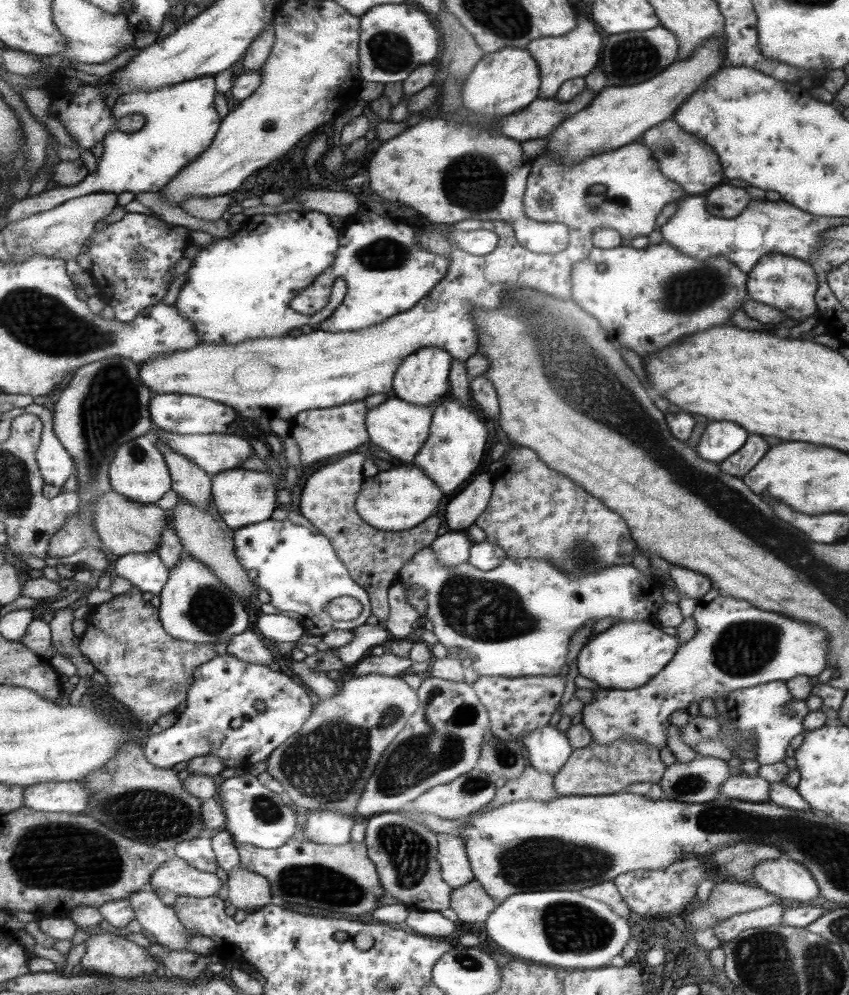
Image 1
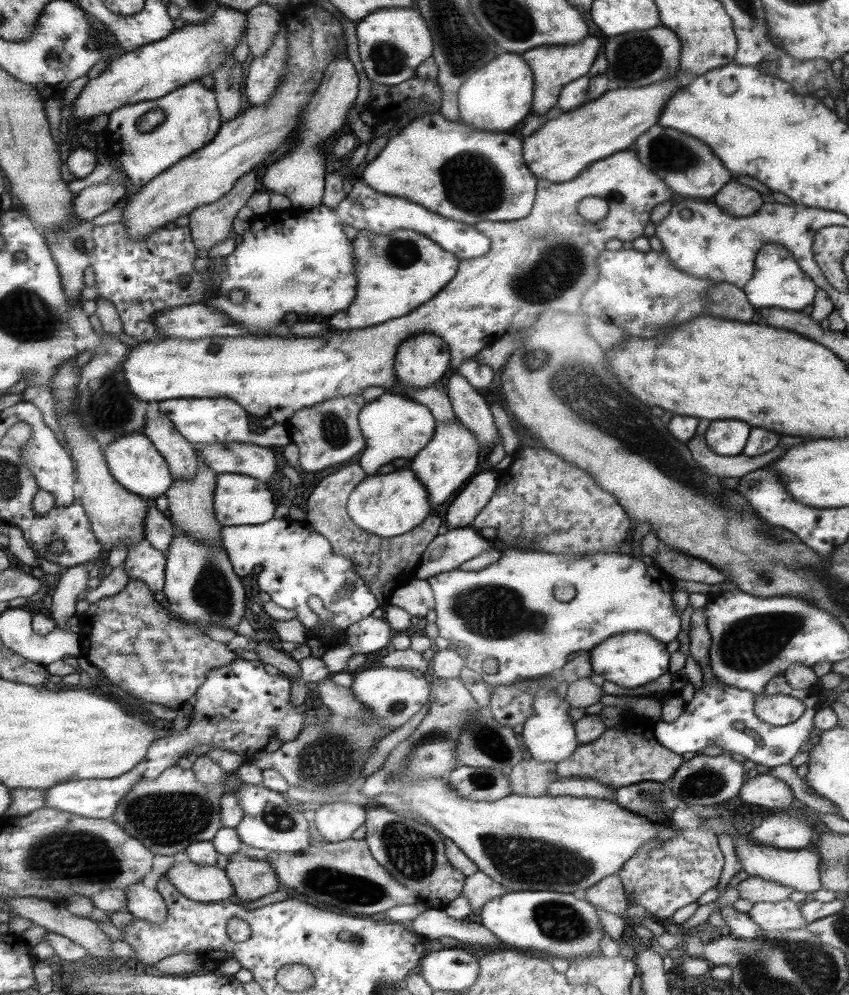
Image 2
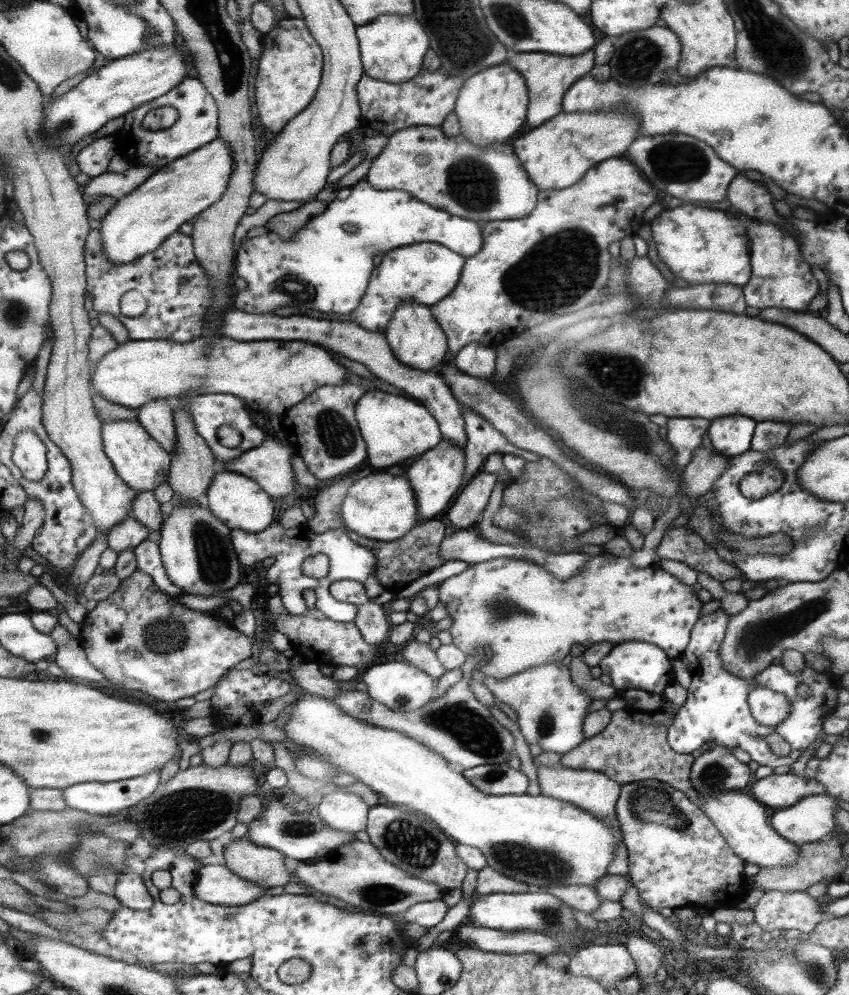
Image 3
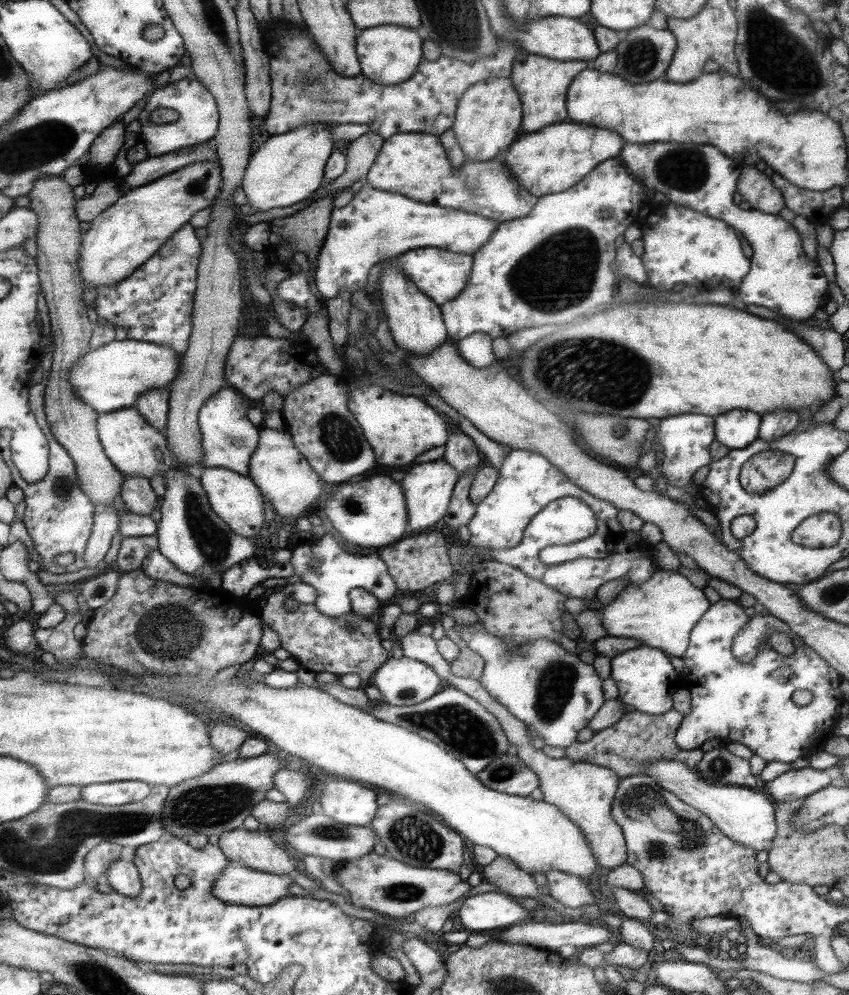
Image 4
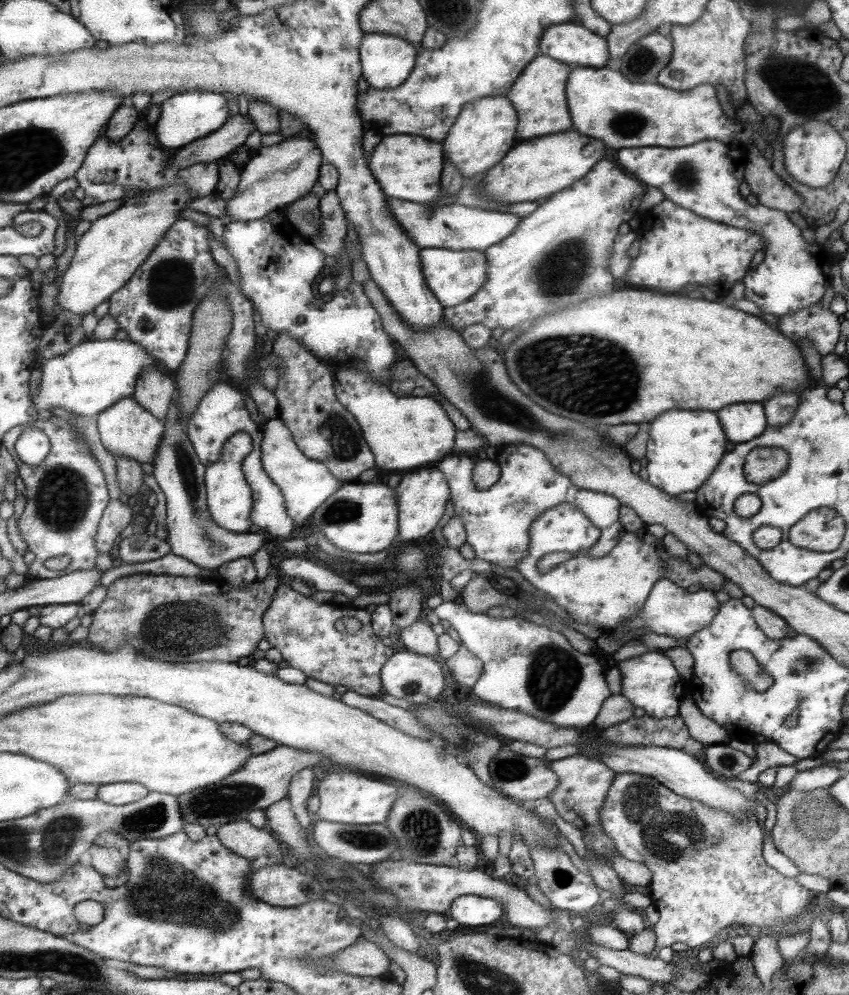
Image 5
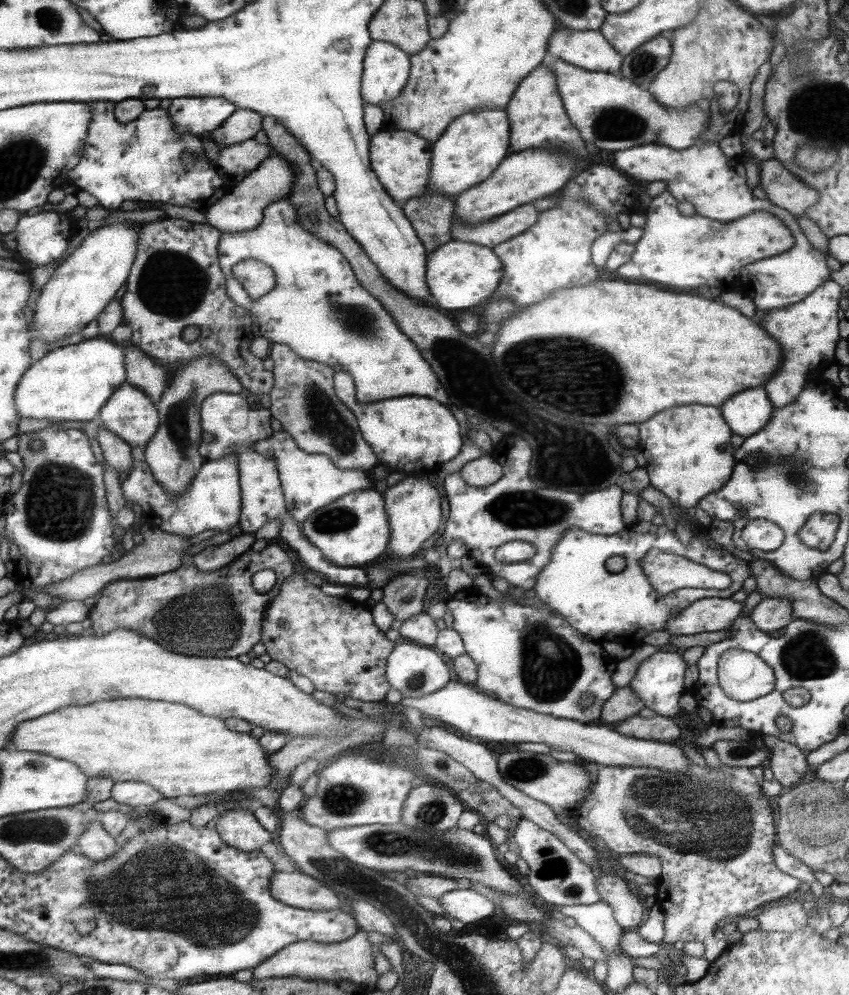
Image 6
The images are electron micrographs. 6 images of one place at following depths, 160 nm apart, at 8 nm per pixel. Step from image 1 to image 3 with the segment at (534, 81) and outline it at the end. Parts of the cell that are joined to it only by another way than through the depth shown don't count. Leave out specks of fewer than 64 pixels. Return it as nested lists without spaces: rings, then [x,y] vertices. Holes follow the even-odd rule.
[[[507,62],[472,74],[462,82],[454,102],[454,113],[460,124],[460,134],[469,144],[488,147],[489,144],[503,144],[507,138],[521,128],[525,112],[529,107],[529,92],[523,78]]]

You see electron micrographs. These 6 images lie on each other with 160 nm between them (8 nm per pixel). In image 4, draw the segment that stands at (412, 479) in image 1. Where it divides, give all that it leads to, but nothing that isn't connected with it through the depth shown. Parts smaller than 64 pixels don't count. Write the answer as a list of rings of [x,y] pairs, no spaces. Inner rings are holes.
[[[373,476],[357,482],[347,492],[339,486],[331,491],[331,498],[325,503],[326,516],[345,542],[365,548],[381,548],[393,544],[405,536],[408,526],[406,497],[399,484],[398,480],[389,480],[385,476]]]

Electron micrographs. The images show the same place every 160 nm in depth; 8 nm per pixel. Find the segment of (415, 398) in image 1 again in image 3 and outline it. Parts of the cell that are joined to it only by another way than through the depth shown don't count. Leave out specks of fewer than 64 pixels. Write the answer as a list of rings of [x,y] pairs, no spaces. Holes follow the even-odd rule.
[[[416,302],[400,304],[394,311],[390,322],[387,323],[383,335],[394,356],[401,364],[409,368],[431,370],[443,360],[443,356],[447,352],[446,333],[438,325],[438,321],[434,319],[428,306]]]

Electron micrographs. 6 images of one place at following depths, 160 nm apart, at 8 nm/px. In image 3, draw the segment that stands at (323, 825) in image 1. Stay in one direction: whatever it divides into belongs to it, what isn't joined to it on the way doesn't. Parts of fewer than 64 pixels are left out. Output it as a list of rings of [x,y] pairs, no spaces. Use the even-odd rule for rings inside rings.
[[[334,786],[331,794],[322,797],[317,810],[323,822],[333,830],[353,834],[365,830],[369,807],[345,787]]]

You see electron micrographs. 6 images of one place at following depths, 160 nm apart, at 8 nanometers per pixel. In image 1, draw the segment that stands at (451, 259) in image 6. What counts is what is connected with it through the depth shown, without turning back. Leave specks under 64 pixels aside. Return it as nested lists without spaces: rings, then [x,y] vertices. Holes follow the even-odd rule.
[[[358,213],[346,219],[345,225],[339,229],[339,248],[334,256],[333,263],[319,276],[311,286],[303,289],[294,296],[290,307],[303,314],[317,314],[330,303],[331,286],[335,279],[346,282],[346,296],[342,303],[335,308],[331,316],[321,324],[325,332],[351,332],[379,324],[390,316],[409,311],[415,303],[427,296],[436,284],[449,272],[449,262],[454,258],[446,258],[446,254],[435,254],[421,248],[414,241],[415,228],[409,224],[387,220],[383,216],[365,217]]]

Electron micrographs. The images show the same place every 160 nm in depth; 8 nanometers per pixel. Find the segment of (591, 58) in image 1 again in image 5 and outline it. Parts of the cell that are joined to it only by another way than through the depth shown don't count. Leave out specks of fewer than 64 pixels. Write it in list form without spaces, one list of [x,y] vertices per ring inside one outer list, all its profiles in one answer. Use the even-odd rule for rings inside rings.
[[[541,54],[535,55],[533,60],[522,68],[521,74],[505,94],[519,115],[518,138],[529,140],[543,134],[553,134],[573,128],[566,99],[566,80],[570,70],[572,66]]]

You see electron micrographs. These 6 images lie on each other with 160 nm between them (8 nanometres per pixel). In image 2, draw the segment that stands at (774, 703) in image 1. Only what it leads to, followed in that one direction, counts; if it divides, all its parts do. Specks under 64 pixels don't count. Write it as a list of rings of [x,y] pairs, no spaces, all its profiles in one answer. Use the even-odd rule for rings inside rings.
[[[782,674],[773,676],[773,679],[766,684],[765,695],[782,694],[796,698],[803,703],[805,709],[795,722],[782,727],[771,727],[753,715],[753,699],[745,690],[726,686],[714,679],[711,685],[703,682],[701,687],[695,690],[693,699],[684,704],[682,713],[674,721],[656,721],[654,736],[663,748],[668,748],[679,755],[686,752],[701,754],[703,748],[707,746],[720,746],[727,754],[740,754],[757,765],[767,768],[779,767],[790,764],[795,754],[811,744],[812,740],[808,735],[814,726],[814,714],[821,707],[818,702],[820,692],[819,685],[814,685],[808,690],[800,690],[787,685],[786,678]],[[735,720],[741,722],[745,729],[733,729],[731,723]]]

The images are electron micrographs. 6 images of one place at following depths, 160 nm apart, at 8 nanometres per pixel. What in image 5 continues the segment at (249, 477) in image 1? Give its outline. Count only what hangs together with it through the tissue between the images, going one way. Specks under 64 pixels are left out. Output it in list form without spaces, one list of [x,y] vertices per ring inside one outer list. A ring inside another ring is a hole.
[[[245,431],[234,434],[223,449],[223,458],[208,467],[206,473],[206,486],[208,488],[208,503],[211,514],[221,527],[239,534],[249,533],[254,514],[254,492],[246,479],[243,470],[245,457],[254,449],[254,438]]]

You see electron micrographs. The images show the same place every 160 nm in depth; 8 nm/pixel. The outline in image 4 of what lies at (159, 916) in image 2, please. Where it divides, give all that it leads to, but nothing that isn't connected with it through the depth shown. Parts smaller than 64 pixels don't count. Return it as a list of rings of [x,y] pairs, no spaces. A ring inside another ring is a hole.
[[[114,862],[108,870],[107,879],[113,890],[123,896],[141,896],[143,892],[140,870],[135,862]]]

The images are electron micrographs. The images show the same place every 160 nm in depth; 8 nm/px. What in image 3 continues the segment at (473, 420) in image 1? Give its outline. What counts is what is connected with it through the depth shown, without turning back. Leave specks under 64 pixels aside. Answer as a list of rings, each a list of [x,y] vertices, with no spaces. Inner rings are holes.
[[[441,438],[433,448],[417,456],[411,466],[407,467],[405,478],[411,480],[410,484],[415,492],[419,516],[425,521],[439,514],[447,506],[447,502],[455,497],[455,492],[459,490],[459,486],[462,486],[464,464],[466,464],[465,450],[460,449],[450,440]]]

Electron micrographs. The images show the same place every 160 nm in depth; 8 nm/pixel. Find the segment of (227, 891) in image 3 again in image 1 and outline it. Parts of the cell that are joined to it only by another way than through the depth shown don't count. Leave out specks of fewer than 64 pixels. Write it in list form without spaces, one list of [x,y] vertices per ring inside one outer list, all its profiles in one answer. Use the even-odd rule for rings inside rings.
[[[175,856],[158,868],[150,880],[155,893],[157,890],[171,890],[178,896],[209,898],[224,888],[224,882],[215,872],[203,872],[191,866],[186,860]]]

